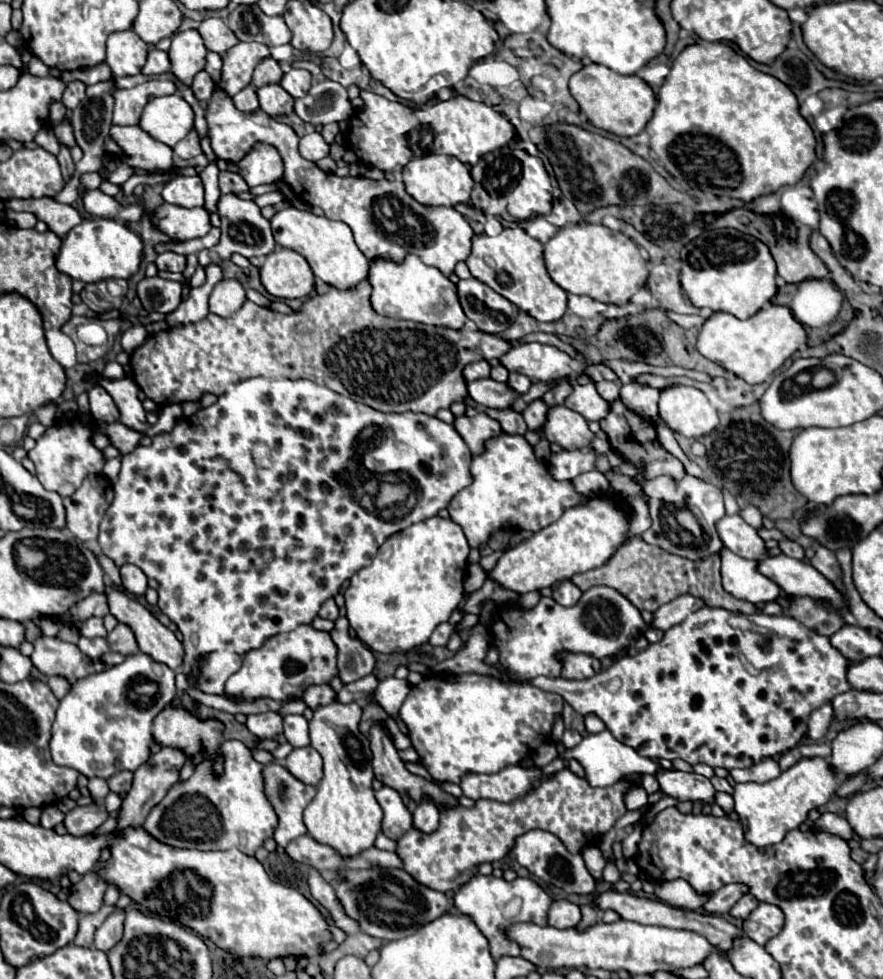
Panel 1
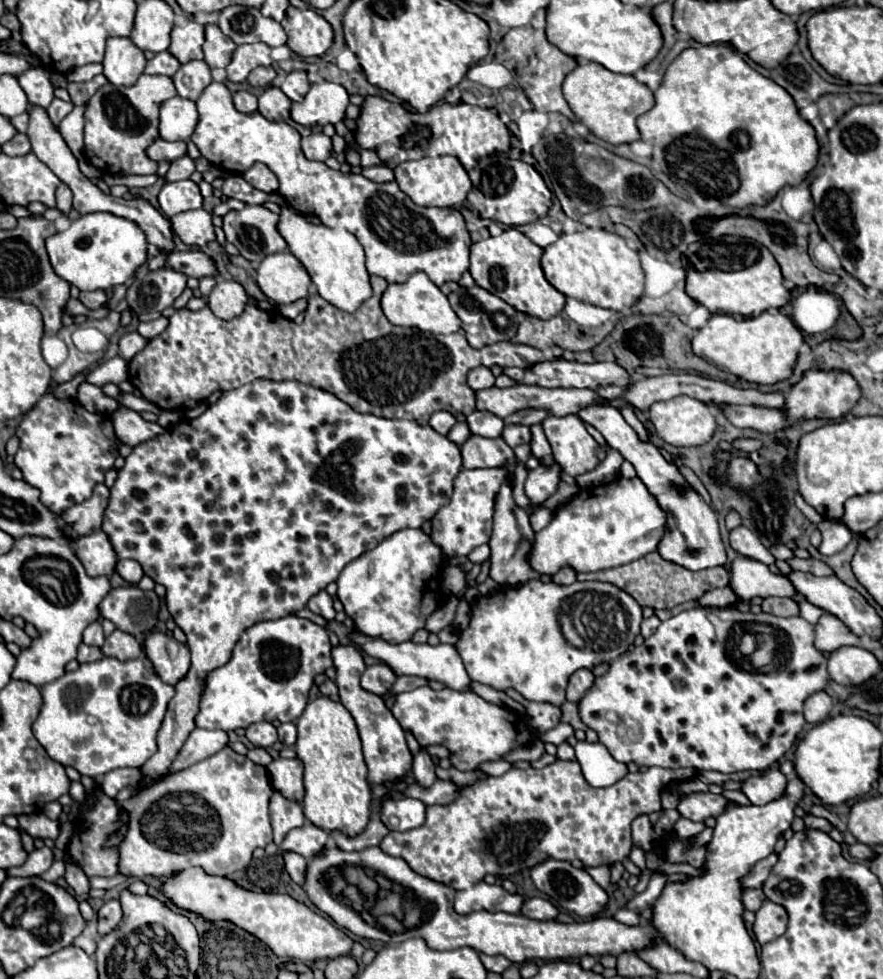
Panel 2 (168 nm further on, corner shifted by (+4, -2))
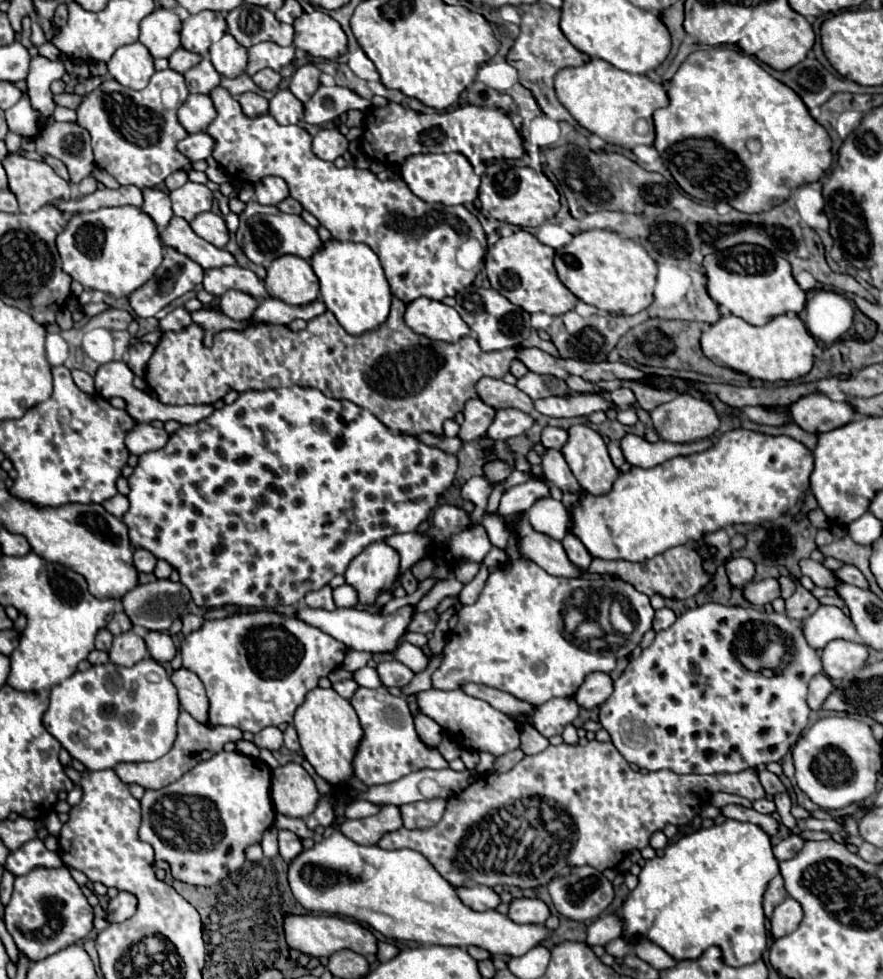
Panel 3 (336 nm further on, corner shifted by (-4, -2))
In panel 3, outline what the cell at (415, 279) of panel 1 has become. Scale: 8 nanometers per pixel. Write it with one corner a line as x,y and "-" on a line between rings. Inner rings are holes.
417,297
405,307
405,323
419,335
449,343
469,335
467,323
453,307
429,297

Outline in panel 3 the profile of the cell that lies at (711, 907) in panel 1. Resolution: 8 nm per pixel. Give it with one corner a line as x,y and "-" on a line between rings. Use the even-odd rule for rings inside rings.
789,835
785,841
781,841
779,845
773,847
773,855
777,861
785,861
795,857
795,853
803,847
803,839
799,839
797,835

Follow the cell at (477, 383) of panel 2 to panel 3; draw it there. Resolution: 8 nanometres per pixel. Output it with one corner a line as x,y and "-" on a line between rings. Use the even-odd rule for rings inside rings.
483,377
481,381
477,381
477,395
495,409
515,407
519,411
533,413
533,401
525,393
521,393
515,385
509,385
503,379

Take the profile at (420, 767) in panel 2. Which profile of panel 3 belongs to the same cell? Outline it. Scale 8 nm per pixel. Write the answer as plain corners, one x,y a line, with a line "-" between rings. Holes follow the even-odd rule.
419,713
415,717
415,729
417,729
417,735
421,737
421,741
425,745
429,745
429,749
437,749
437,745
443,739
443,729
433,719

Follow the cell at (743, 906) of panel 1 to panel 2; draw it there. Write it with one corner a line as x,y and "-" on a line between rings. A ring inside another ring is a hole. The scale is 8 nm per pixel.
745,889
745,893
743,893
743,905
745,905
745,909
759,911
763,901
765,901
763,889

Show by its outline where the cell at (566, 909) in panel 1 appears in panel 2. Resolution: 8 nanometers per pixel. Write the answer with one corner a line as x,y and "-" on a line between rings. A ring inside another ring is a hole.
541,897
525,899
519,913
525,915
525,917
529,917
529,919
539,919
539,921
555,919
555,917
557,917
557,909
551,905
551,901
541,899

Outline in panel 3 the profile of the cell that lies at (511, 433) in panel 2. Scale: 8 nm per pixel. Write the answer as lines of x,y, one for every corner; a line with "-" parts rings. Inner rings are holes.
545,427
541,431
541,443
543,447
555,447
555,449
561,449
567,441
567,431
565,429
559,429
559,427

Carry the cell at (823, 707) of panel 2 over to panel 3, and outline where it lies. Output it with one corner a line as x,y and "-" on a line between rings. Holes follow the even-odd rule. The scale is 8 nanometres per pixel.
815,675
815,677
811,679
811,683
809,683
809,697
807,697
809,707
811,707
813,711
823,709
823,703
825,703
825,699
829,697
829,693
833,693
833,689
835,689
835,687
831,685
829,677
825,677
825,675

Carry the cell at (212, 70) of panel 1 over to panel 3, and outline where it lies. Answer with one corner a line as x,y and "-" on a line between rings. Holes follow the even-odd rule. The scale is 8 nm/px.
221,85
209,97
213,99
217,117
207,133
215,141
213,159
225,173
245,183
257,183
267,175
283,177
291,197
301,201
303,209
315,215
335,239
359,241
377,253
391,291
401,301
409,303
421,295
441,301
471,285
479,267
463,269
457,263
457,249
469,237
475,237
483,247
487,247
487,241
481,223
463,205
447,207
421,201
409,193
403,179
379,181
371,171
351,165
339,169
311,151
311,135
303,127
279,125
271,115
263,115
263,119
247,117
239,101

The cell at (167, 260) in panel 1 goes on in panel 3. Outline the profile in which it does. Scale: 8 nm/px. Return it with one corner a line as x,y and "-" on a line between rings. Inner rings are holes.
225,265
221,269
205,269
203,287
213,293
215,297
221,297
229,289
245,291
257,299
267,297
267,291
263,289
257,275
249,269
243,269
239,265

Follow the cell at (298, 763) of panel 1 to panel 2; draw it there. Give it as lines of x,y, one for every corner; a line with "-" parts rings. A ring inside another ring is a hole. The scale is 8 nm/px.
275,759
267,765
271,787
279,791
289,801
303,801
305,789
301,779
301,761
299,759

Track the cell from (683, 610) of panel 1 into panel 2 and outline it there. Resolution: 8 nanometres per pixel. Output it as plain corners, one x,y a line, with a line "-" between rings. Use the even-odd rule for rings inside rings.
723,587
723,589
713,589
709,593
705,593
699,603
703,607
729,607
731,603
735,603
739,597
735,595
735,591
731,587

